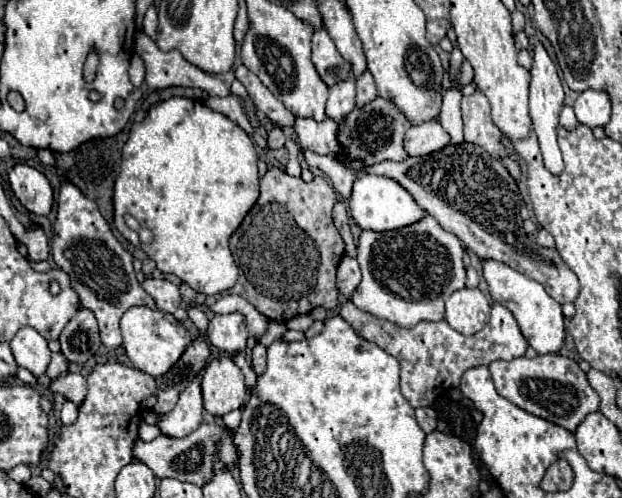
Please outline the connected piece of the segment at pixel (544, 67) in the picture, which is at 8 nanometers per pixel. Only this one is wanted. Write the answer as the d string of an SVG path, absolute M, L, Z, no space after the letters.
M536 45L534 49L534 63L532 63L532 81L530 81L530 117L532 117L532 125L534 131L538 135L538 143L540 143L540 151L544 157L544 167L552 173L552 175L560 175L564 171L564 163L562 163L562 153L556 141L556 133L558 133L558 117L560 111L564 107L564 89L556 71L554 61L548 57L546 49L540 45Z

